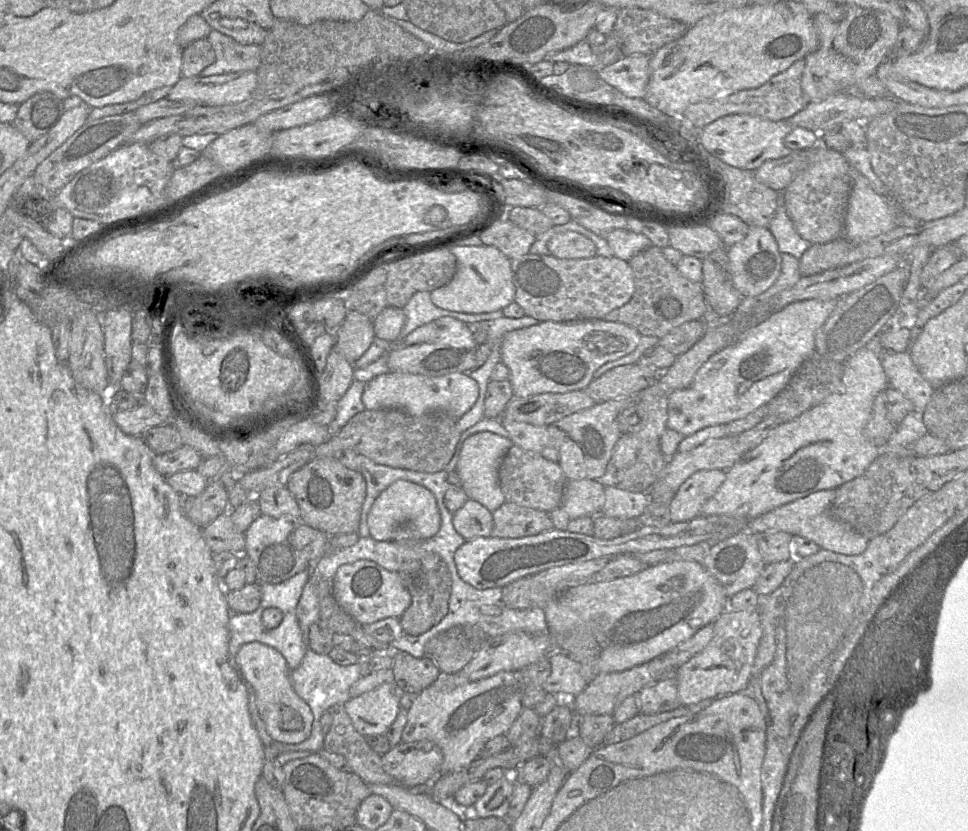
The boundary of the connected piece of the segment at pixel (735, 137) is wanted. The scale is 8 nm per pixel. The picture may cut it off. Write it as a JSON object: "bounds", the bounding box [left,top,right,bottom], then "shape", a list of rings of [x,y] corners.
{"bounds":[696,114,793,171],"shape":[[[732,114],[696,130],[698,143],[712,156],[729,166],[754,171],[768,160],[789,154],[784,139],[793,128],[787,120],[771,121],[758,116]]]}

